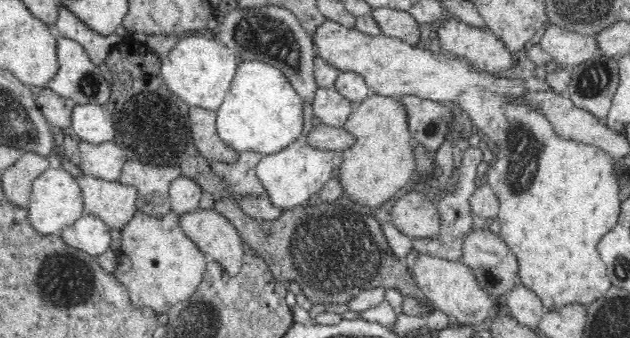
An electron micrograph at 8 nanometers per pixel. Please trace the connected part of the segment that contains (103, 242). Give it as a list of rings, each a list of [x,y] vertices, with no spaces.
[[[84,214],[73,224],[61,230],[59,236],[69,247],[79,249],[88,255],[98,257],[110,249],[110,228],[97,216]]]

